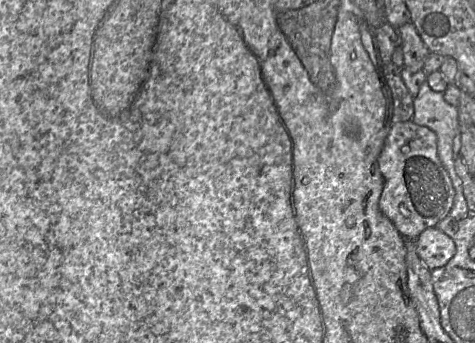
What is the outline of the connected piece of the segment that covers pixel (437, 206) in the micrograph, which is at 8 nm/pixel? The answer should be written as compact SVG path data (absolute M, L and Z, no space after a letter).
M412 120L393 124L379 155L378 165L384 179L379 209L391 220L405 240L416 240L423 230L435 227L448 215L455 192L438 156L437 136L430 128L417 125Z

